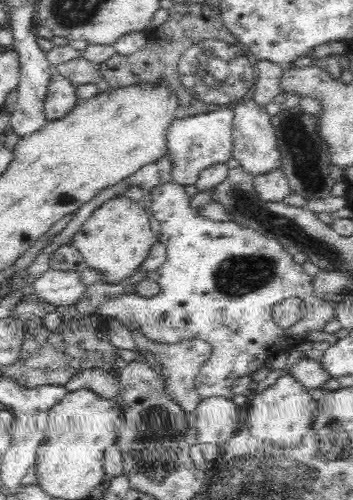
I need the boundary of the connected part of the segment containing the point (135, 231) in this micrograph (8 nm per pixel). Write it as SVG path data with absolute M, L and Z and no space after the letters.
M122 194L115 195L98 206L72 238L72 245L79 250L88 266L102 270L107 280L112 282L134 274L157 242L146 208L139 201Z

